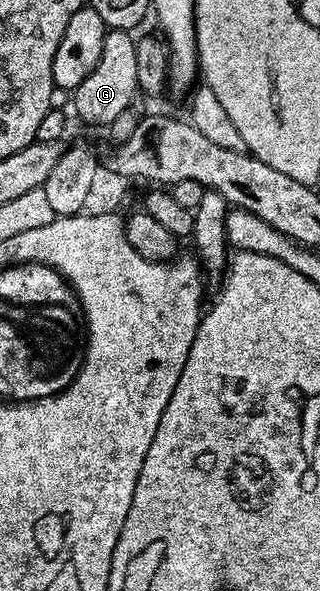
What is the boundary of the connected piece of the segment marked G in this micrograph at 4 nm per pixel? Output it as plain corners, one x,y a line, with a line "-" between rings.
108,30
101,45
101,61
97,61
93,73
81,81
73,92
75,111
83,123
91,127
110,128
111,122
121,113
132,110
135,95
140,94
137,81
137,45
136,36
131,31

